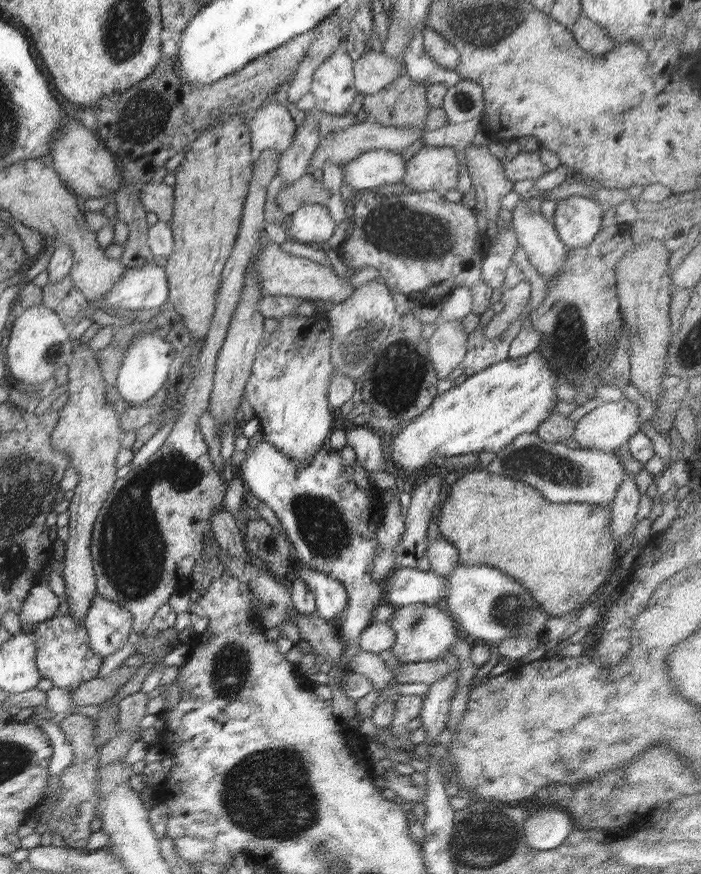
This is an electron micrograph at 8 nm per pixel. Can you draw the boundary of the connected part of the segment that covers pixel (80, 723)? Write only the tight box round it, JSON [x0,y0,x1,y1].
[46,713,100,849]

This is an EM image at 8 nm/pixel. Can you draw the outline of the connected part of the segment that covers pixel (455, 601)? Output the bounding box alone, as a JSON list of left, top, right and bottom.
[446,563,550,643]

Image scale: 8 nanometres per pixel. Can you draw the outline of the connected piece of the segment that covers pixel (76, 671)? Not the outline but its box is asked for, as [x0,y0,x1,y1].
[29,614,104,691]

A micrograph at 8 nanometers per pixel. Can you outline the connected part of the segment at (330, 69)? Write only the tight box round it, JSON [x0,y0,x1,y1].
[312,44,357,115]

